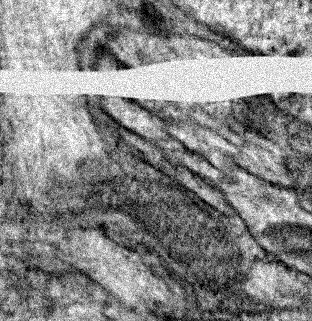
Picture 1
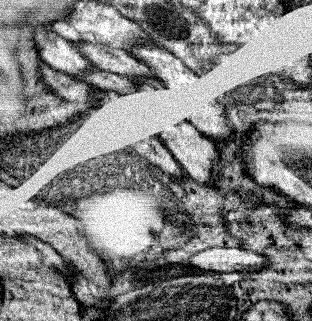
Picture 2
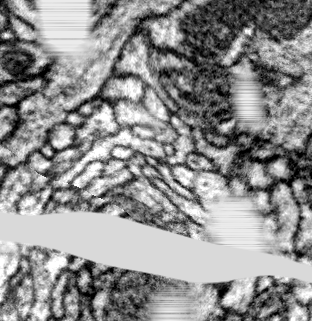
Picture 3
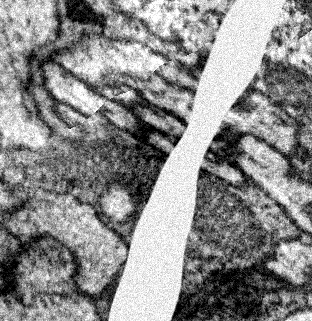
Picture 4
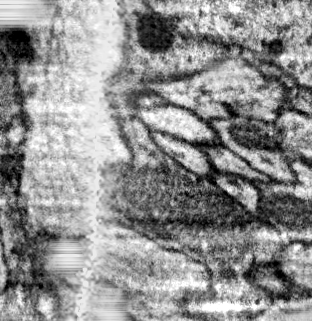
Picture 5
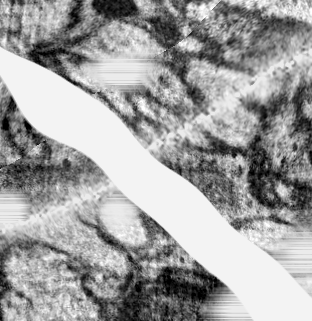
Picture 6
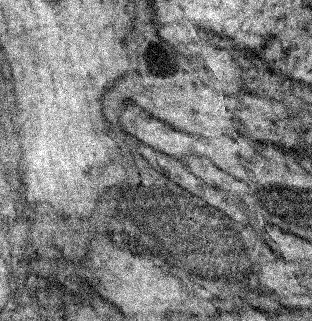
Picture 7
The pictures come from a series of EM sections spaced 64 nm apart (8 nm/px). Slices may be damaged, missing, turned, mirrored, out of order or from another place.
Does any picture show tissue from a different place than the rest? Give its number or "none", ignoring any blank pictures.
3

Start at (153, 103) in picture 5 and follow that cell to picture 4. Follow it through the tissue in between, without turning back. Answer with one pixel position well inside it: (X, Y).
(64, 87)

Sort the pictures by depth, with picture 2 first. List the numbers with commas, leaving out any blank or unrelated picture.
2, 6, 4, 1, 7, 5

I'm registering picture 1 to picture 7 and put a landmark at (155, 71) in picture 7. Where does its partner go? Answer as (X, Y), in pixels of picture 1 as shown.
(148, 29)

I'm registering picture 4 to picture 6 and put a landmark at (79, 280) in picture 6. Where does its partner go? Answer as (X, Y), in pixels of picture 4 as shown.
(60, 270)

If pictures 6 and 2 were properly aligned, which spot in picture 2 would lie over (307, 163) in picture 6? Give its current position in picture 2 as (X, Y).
(289, 198)

